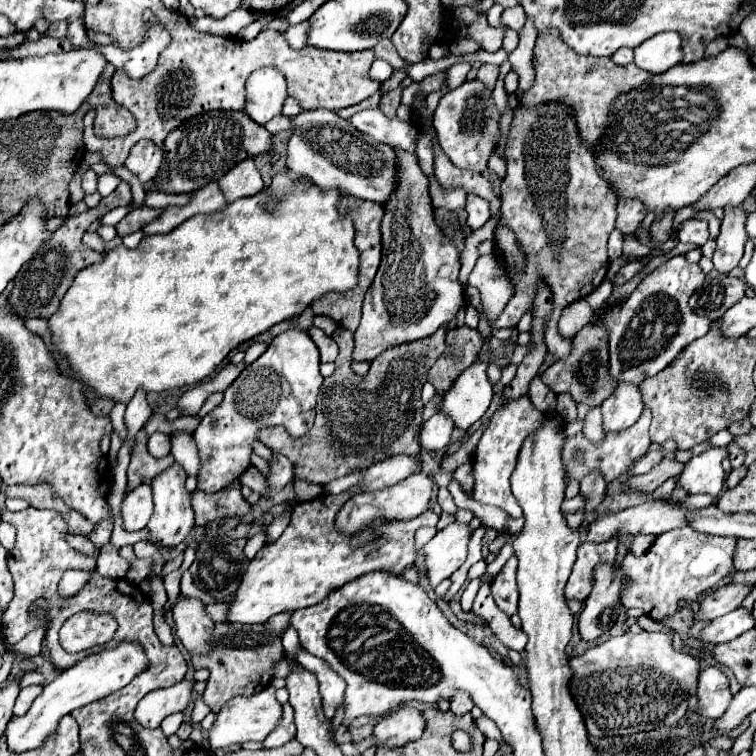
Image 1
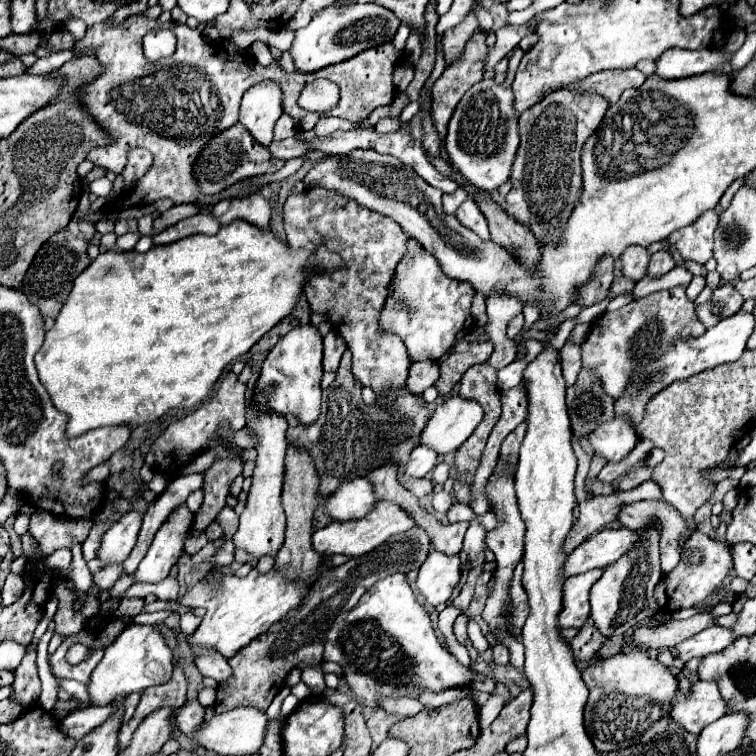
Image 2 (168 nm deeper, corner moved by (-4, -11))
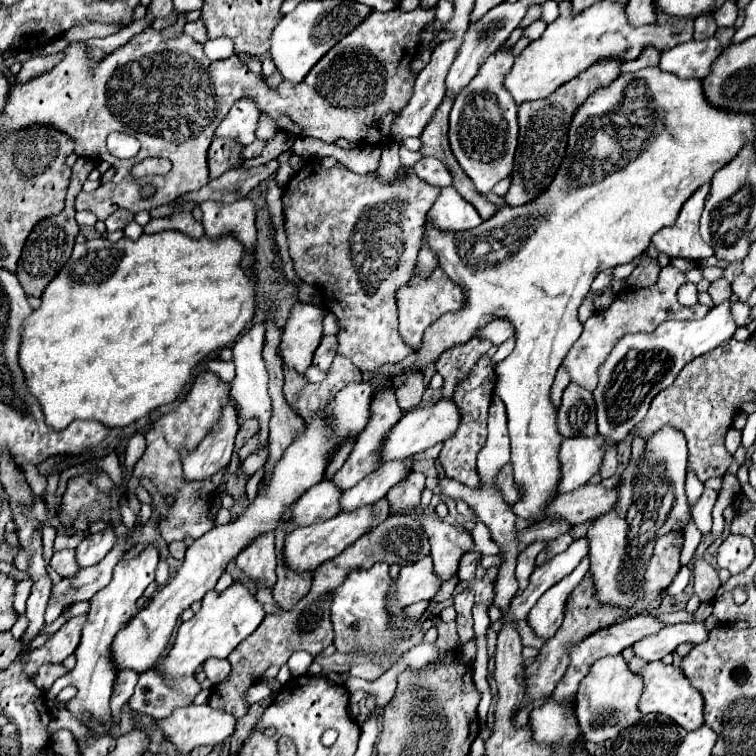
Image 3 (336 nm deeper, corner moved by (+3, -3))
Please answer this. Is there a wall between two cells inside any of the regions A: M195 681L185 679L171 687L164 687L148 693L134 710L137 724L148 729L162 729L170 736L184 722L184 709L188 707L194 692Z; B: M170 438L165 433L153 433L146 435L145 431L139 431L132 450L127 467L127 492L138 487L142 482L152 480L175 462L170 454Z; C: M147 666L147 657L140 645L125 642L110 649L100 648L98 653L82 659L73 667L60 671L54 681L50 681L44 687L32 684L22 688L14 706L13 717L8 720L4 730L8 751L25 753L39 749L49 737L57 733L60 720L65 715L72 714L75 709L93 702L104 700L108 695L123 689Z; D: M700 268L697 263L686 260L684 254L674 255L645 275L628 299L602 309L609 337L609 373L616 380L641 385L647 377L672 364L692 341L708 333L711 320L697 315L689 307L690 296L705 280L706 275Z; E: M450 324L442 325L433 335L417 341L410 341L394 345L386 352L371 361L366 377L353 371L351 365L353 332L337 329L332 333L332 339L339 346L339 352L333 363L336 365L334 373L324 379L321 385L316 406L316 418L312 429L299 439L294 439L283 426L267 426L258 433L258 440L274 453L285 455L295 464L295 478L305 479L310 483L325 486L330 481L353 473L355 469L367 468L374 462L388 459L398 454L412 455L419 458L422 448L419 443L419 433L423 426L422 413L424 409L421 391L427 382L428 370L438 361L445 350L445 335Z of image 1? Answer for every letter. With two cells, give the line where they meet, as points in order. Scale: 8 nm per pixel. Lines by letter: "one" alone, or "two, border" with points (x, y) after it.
A: two, border (182, 711), (176, 711), (166, 716), (159, 724), (159, 727)
B: two, border (149, 436), (146, 442), (146, 449), (153, 456), (161, 457), (169, 454)
C: two, border (43, 687), (23, 714), (13, 714)
D: one
E: one

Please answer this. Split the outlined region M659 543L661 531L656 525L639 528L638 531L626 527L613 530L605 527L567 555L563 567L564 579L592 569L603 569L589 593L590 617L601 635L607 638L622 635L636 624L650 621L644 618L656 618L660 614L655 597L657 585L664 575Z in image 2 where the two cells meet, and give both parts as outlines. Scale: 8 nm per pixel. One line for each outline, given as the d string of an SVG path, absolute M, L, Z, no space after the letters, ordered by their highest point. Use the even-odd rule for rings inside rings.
M649 526L639 528L638 539L636 543L632 544L632 547L626 554L620 556L618 560L605 566L600 575L600 579L594 582L589 593L589 605L590 605L590 617L596 625L596 629L601 632L601 635L610 638L615 634L624 634L626 630L634 628L636 624L644 624L646 621L644 618L650 618L654 616L656 618L660 614L661 610L657 606L657 600L655 597L655 591L658 583L663 578L663 570L661 569L661 551L659 543L661 543L661 531L658 526Z
M626 527L603 528L567 555L563 567L564 579L592 569L603 569L626 554L637 539L637 531Z

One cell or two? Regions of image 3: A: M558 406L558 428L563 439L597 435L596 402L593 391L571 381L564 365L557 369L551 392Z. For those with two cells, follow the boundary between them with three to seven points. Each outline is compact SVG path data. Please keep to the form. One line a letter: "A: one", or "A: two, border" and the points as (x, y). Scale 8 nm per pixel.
A: two, border (572, 381), (562, 391), (559, 407)

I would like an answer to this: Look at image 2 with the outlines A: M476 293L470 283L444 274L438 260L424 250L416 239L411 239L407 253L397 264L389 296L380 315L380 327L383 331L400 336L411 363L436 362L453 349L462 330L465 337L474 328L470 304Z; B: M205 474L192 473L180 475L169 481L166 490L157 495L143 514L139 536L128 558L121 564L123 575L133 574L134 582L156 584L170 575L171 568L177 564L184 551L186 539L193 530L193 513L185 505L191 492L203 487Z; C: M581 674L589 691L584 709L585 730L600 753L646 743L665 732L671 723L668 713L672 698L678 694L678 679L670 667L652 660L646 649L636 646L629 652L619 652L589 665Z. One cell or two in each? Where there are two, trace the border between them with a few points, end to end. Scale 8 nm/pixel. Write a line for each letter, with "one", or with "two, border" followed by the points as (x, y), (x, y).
A: one
B: two, border (184, 504), (182, 503), (154, 532), (147, 551), (133, 573)
C: one

